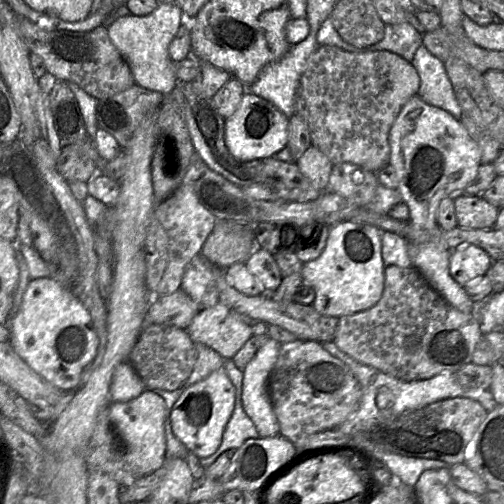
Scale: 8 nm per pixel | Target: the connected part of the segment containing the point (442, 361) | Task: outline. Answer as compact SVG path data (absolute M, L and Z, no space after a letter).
M390 265L384 268L383 273L384 287L379 301L367 310L339 317L336 334L333 340L334 344L356 361L377 368L386 374L404 381L428 379L441 372L454 372L463 365L472 362L473 352L482 335L480 324L473 315L471 313L464 313L447 303L414 267L402 268L396 265Z

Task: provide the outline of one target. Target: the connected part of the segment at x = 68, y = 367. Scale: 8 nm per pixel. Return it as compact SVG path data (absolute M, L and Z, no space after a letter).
M52 277L29 281L18 313L12 321L10 344L17 355L45 381L61 391L74 391L84 369L97 354L99 338L94 330L89 311L78 297L63 288Z

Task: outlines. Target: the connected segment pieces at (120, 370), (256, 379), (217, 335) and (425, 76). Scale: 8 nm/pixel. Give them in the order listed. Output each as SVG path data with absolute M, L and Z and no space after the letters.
M121 362L115 368L109 389L109 403L127 402L138 397L145 386L130 363Z
M270 338L243 371L243 408L254 423L259 438L277 436L280 432L268 391L269 377L277 361L280 347L280 343Z
M218 302L210 308L201 309L186 331L194 344L204 344L216 351L223 359L233 359L233 356L253 335L252 326L240 316L223 303Z
M422 44L416 51L412 65L420 77L418 95L426 103L442 108L461 121L462 109L455 97L445 63L432 55Z

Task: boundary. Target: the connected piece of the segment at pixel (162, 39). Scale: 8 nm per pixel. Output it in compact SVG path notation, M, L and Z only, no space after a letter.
M159 3L149 15L127 15L118 18L108 26L108 36L128 63L137 85L166 96L179 84L175 75L174 61L171 60L168 49L184 22L186 18L177 5Z

